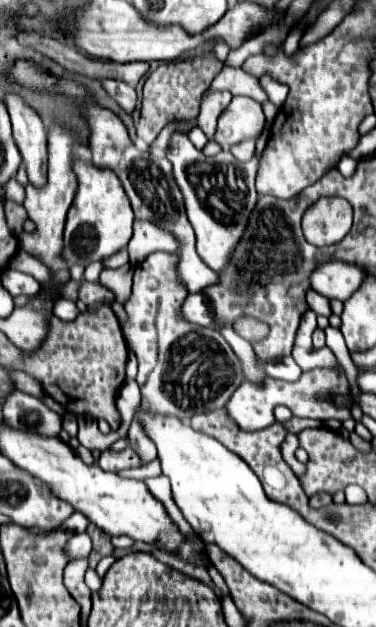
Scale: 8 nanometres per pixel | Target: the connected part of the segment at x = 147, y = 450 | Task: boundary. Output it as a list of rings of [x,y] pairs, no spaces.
[[[139,415],[133,419],[127,437],[129,437],[129,447],[131,447],[145,463],[149,463],[149,461],[153,461],[153,459],[157,457],[157,453],[155,453],[155,443],[147,437],[147,433],[143,433],[143,423],[139,421]]]

